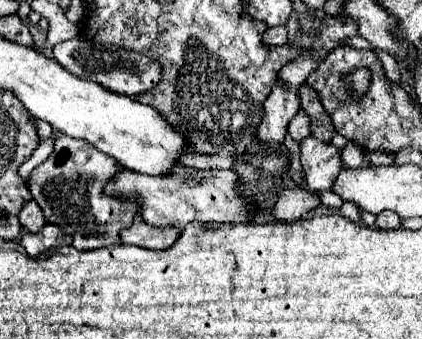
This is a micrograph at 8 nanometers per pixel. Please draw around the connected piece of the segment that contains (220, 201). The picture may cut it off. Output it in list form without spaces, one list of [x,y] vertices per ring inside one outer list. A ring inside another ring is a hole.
[[[174,165],[164,175],[144,175],[138,171],[130,171],[122,167],[118,175],[104,187],[106,195],[114,195],[118,199],[138,199],[138,213],[146,219],[148,225],[154,227],[178,227],[184,229],[190,221],[216,221],[216,223],[244,223],[250,219],[248,203],[236,193],[234,187],[236,171],[234,169],[190,169],[186,165]]]

